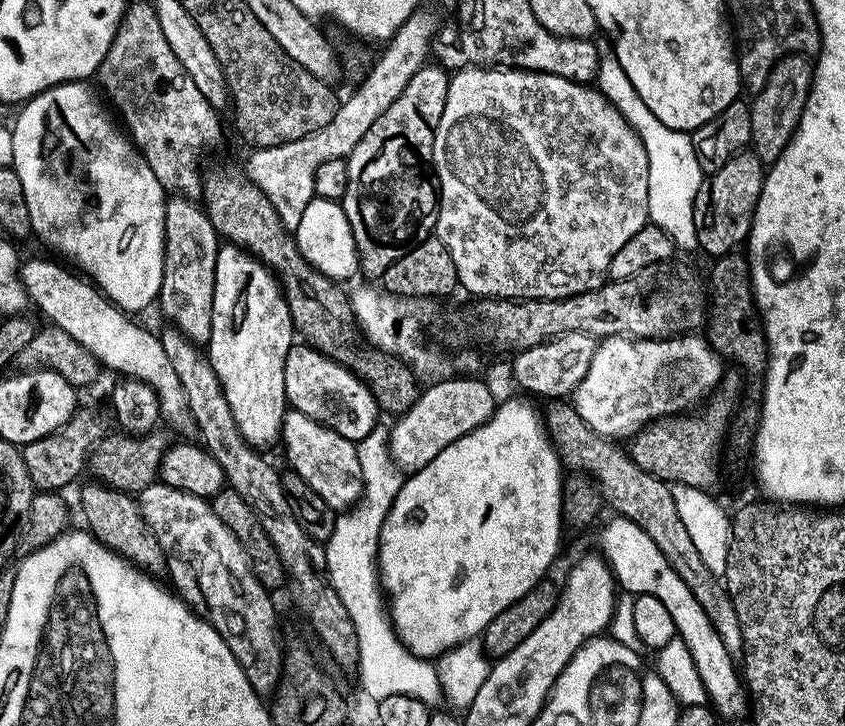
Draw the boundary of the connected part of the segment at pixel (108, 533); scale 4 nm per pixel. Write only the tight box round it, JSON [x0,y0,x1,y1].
[81,483,166,578]

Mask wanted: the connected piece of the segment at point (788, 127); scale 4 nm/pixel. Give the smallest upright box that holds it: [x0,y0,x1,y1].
[750,55,813,166]

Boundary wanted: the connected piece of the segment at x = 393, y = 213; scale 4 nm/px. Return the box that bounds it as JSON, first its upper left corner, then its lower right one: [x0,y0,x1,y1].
[342,63,450,277]

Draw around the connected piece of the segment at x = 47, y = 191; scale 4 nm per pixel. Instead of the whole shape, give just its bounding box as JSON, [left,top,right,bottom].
[11,82,166,314]

